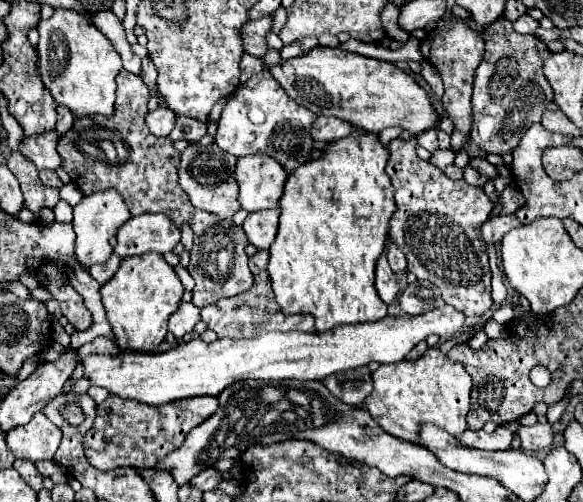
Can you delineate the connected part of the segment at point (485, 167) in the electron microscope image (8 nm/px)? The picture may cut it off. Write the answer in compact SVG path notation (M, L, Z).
M470 158L468 166L472 166L474 170L478 170L480 174L484 174L484 176L488 176L488 178L496 176L496 166L492 166L486 158Z

